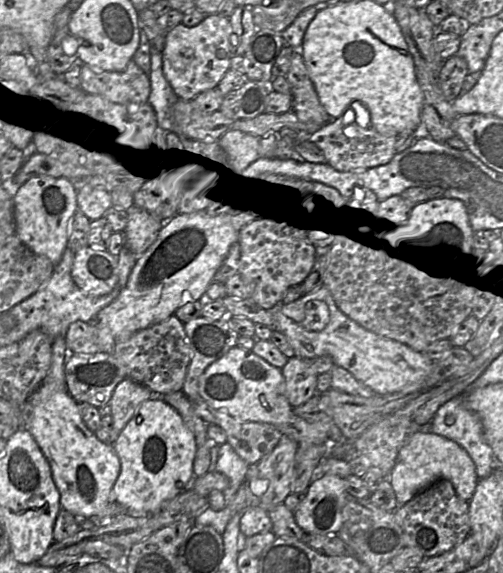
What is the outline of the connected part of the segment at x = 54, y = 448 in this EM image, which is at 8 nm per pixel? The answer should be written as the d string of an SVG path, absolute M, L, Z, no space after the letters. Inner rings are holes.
M64 337L52 340L52 359L43 382L29 399L29 432L47 458L53 481L60 493L60 505L75 517L77 521L87 520L100 513L108 504L113 486L120 474L120 460L114 445L101 442L87 428L79 412L78 404L70 395L65 380L65 364L69 356Z

